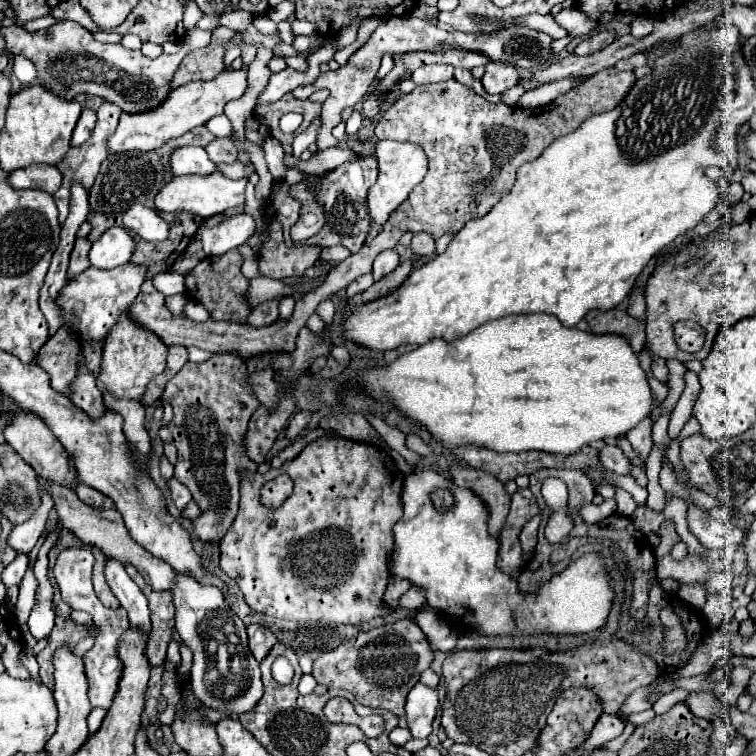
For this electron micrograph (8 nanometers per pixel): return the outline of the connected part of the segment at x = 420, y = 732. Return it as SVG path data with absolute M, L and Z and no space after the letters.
M414 686L406 700L406 720L414 738L428 738L438 708L438 694L428 686Z

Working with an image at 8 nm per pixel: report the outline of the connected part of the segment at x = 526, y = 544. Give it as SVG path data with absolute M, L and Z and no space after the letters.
M534 516L522 530L520 534L520 542L523 553L532 553L536 548L536 532L538 532L538 524L540 524L540 516Z

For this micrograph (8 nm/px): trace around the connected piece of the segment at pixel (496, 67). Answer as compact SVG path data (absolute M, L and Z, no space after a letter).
M488 62L488 92L502 94L504 90L518 84L518 72L514 66Z

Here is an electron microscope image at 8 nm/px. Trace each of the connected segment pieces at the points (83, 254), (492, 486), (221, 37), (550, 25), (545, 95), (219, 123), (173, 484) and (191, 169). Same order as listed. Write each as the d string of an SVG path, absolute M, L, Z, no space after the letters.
M78 238L74 244L74 250L70 254L70 268L68 268L68 278L72 280L72 276L78 276L80 272L84 272L90 262L88 262L88 252L90 252L90 240L88 238Z
M452 464L450 472L456 486L472 490L484 502L484 506L488 508L488 532L496 540L500 540L500 532L510 508L510 496L506 494L504 486L494 476L462 464Z
M218 26L212 34L212 42L208 48L198 48L192 50L190 56L186 56L180 62L180 68L176 70L176 76L170 80L170 90L176 90L178 86L190 82L190 80L212 80L216 74L220 74L224 70L222 64L222 44L228 42L236 32L226 28L226 26Z
M530 14L530 16L524 18L524 26L534 28L534 30L538 30L538 32L546 32L546 34L552 36L552 38L566 38L566 36L568 36L568 32L566 32L550 14L546 14L546 16Z
M566 78L562 82L554 82L554 84L544 84L538 86L536 90L528 90L522 94L518 106L522 108L540 108L544 104L550 104L552 100L556 100L558 96L562 96L564 92L570 92L572 88L580 86L584 82L584 78Z
M222 114L222 116L216 116L216 118L212 118L212 120L208 120L206 124L204 124L216 138L222 138L222 136L232 136L232 124L230 124L230 120Z
M170 480L168 486L170 486L170 492L172 492L172 496L174 496L176 508L182 512L182 510L186 508L186 504L192 500L192 494L190 494L188 488L184 488L178 480Z
M186 146L186 148L178 148L172 154L172 172L176 176L208 176L212 172L216 172L216 164L208 158L204 148L196 148L196 146Z

